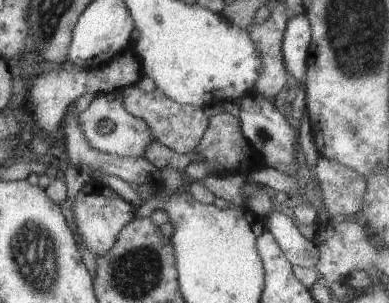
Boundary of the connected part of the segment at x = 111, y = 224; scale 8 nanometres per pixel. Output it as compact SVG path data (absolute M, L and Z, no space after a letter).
M91 179L78 192L72 206L70 206L70 210L72 210L72 216L74 216L76 236L80 238L80 242L84 244L84 248L90 254L100 256L100 254L106 254L116 244L116 238L118 238L120 230L128 222L132 222L132 219L136 216L137 207L131 202L126 202L114 190L110 190L108 186Z

